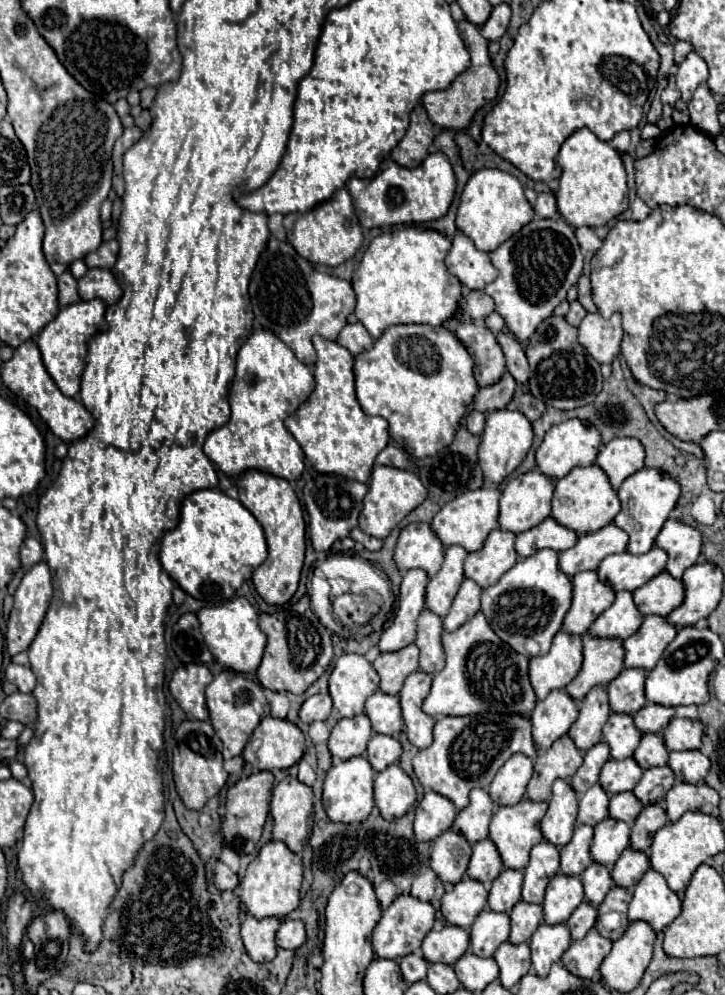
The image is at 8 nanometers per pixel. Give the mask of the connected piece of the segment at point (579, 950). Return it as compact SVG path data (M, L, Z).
M593 927L583 939L571 943L571 947L561 957L561 963L573 975L581 979L593 979L597 977L599 965L603 963L609 951L611 951L611 939L599 935L597 927Z

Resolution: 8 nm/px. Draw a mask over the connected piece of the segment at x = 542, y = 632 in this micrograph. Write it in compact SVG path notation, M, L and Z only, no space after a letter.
M541 549L531 557L521 557L495 585L483 589L481 611L491 629L517 653L545 655L571 607L571 589L571 577L559 569L559 553Z

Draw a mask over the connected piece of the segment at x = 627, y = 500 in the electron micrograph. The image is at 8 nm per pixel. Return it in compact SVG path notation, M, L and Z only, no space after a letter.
M645 467L623 481L623 485L617 491L619 501L621 501L621 511L613 523L629 533L629 545L631 545L633 555L647 553L653 547L655 537L659 535L663 523L667 521L671 509L675 507L679 499L679 493L681 493L679 481L675 481L669 473L663 473L659 469Z

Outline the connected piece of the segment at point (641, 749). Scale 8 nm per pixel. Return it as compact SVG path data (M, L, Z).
M645 733L645 735L641 737L641 743L639 743L639 747L635 749L633 757L635 757L635 761L637 761L643 769L661 767L661 765L667 765L669 749L665 747L665 741L663 741L661 735L657 735L657 733Z

